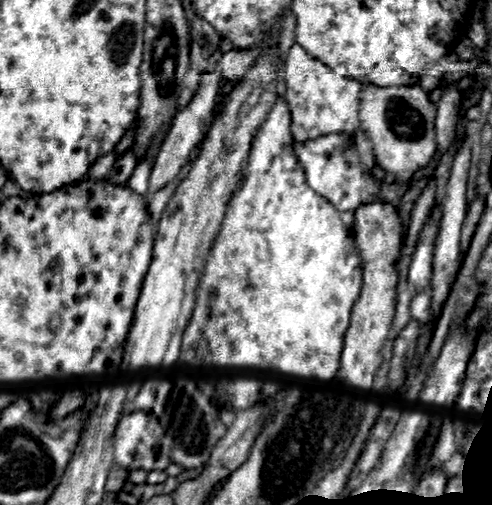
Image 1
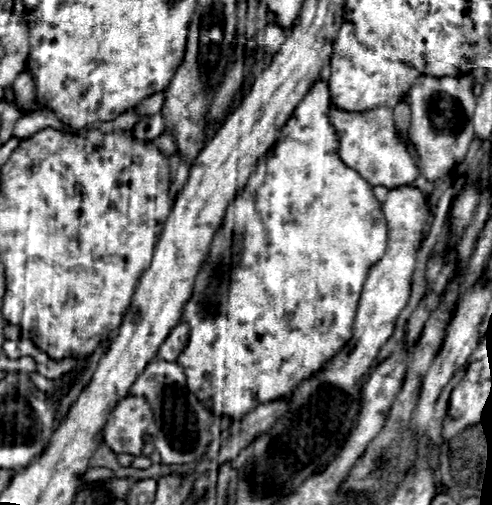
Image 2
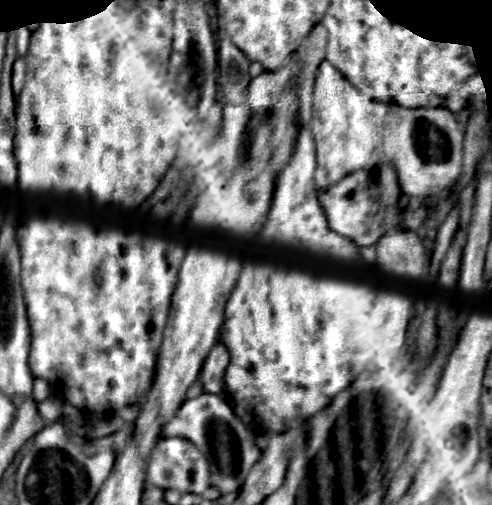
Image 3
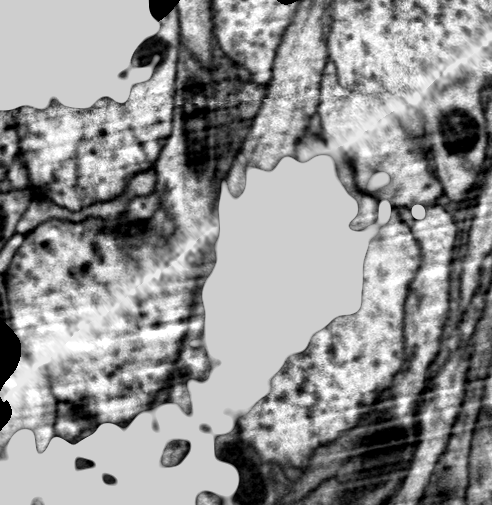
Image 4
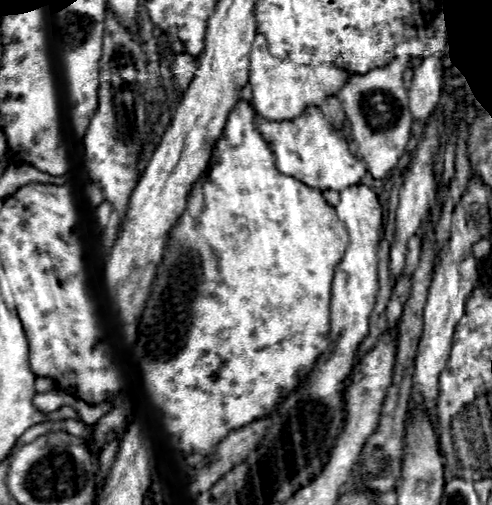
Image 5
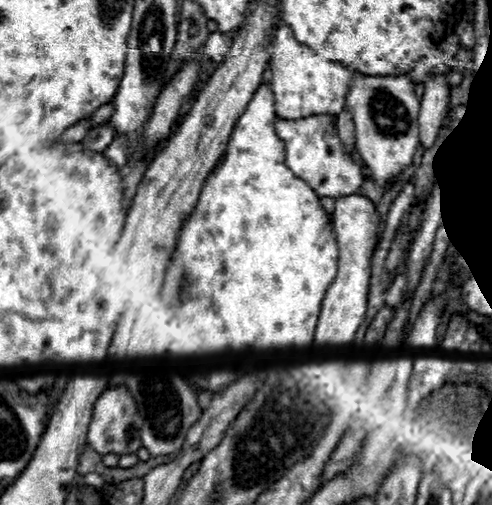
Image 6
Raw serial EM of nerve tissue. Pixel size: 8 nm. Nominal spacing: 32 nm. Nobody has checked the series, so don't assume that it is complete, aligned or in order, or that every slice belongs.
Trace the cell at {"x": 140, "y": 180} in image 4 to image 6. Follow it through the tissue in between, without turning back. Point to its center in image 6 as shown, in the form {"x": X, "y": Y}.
{"x": 105, "y": 113}

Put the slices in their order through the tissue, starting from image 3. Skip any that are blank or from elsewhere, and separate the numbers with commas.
3, 1, 6, 2, 5, 4

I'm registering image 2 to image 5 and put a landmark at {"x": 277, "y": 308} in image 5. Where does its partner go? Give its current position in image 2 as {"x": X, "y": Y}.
{"x": 311, "y": 294}

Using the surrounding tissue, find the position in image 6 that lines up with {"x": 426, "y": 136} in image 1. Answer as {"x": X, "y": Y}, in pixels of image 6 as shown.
{"x": 408, "y": 132}

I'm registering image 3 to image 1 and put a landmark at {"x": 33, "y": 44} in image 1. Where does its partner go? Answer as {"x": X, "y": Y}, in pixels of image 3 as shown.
{"x": 72, "y": 72}

